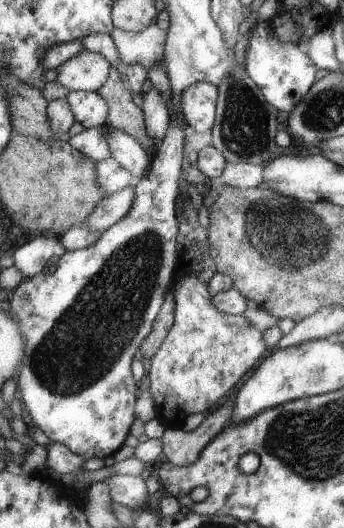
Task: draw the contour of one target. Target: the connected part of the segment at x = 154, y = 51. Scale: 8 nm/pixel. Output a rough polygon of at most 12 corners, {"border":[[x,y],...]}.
{"border":[[154,22],[140,33],[108,35],[122,66],[148,71],[162,58],[166,31]]}

